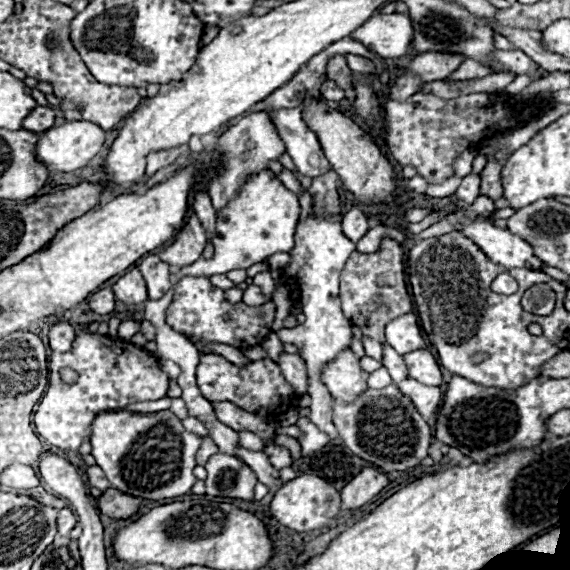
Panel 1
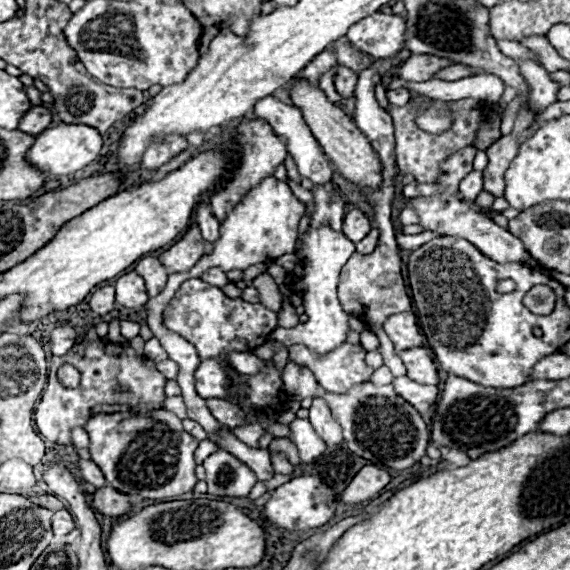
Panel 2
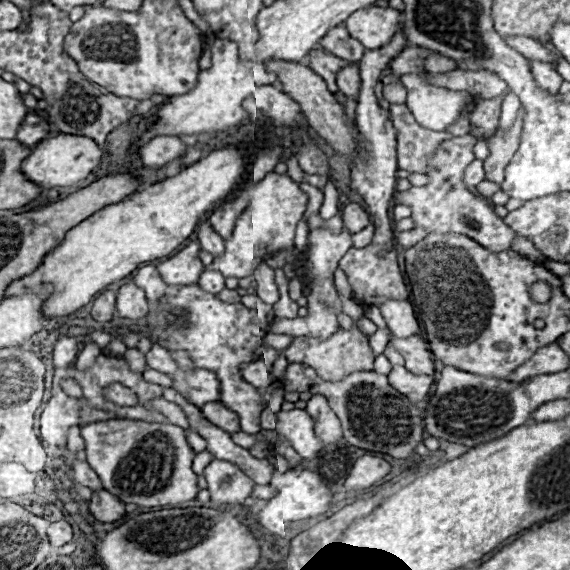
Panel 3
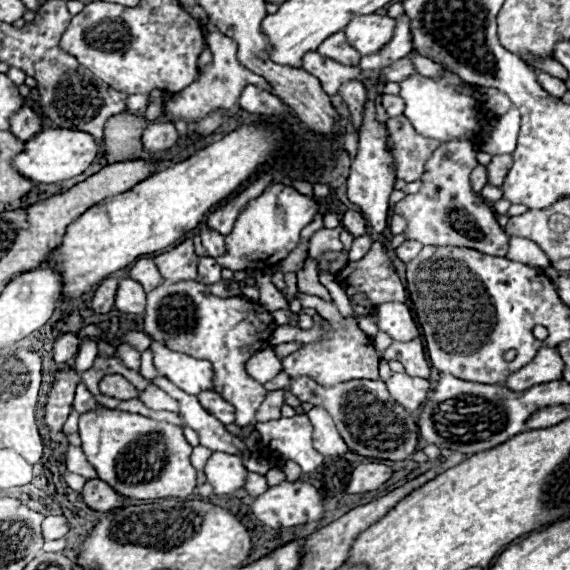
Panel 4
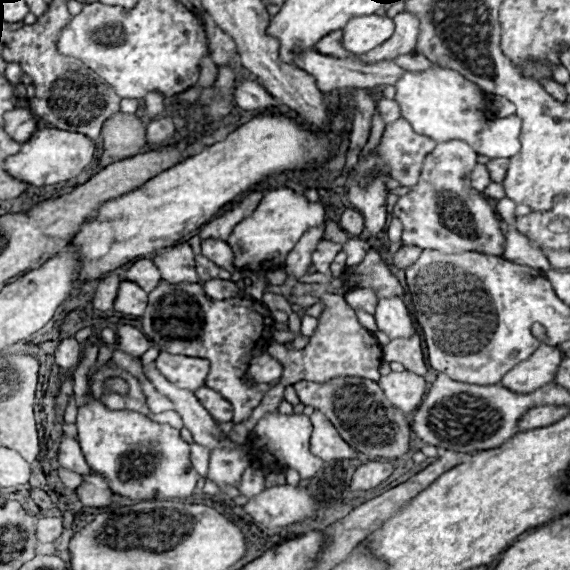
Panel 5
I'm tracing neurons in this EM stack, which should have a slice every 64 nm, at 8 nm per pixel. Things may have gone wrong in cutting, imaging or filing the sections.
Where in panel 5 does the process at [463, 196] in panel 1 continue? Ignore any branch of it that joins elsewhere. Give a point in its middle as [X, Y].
[481, 179]

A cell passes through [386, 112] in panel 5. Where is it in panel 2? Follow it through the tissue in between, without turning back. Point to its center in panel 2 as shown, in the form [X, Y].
[398, 97]

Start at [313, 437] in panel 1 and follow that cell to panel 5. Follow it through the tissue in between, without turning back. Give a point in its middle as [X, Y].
[281, 443]

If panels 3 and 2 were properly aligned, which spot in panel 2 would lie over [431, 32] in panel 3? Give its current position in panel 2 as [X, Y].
[432, 40]

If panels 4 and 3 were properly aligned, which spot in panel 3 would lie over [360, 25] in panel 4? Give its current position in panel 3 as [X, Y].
[359, 17]

